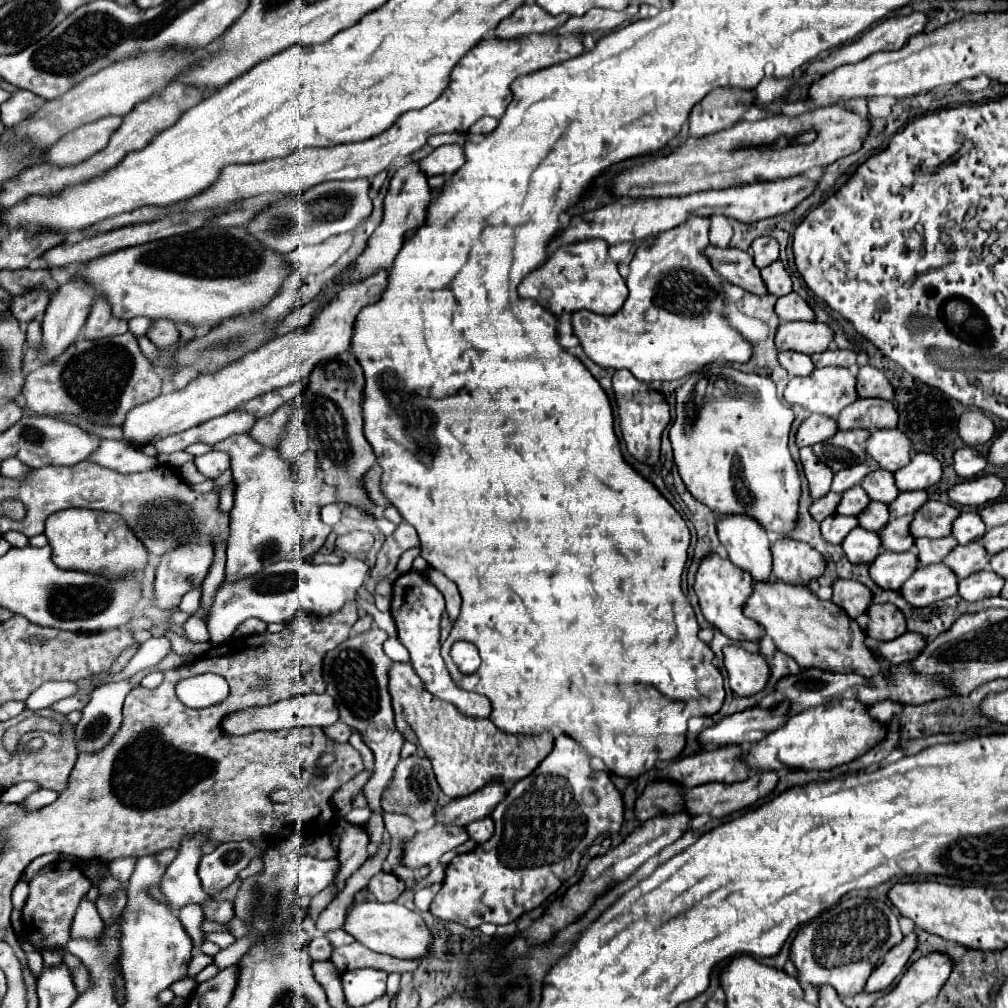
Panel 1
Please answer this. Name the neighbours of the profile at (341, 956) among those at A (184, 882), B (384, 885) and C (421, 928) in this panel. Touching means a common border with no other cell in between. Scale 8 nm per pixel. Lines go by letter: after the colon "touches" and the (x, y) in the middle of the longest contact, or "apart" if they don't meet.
A: apart
B: apart
C: touches (384, 953)

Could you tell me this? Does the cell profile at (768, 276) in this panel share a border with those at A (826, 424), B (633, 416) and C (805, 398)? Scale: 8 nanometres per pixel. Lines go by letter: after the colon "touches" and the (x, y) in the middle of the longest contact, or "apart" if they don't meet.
A: apart
B: apart
C: apart

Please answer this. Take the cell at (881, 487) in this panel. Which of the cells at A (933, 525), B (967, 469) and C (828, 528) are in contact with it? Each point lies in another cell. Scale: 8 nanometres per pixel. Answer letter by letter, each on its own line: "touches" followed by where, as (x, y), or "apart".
A: apart
B: apart
C: apart

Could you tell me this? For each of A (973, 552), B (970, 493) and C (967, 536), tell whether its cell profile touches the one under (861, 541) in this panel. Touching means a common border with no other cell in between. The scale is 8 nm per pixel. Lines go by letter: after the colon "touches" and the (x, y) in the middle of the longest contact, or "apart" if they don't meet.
A: apart
B: apart
C: apart

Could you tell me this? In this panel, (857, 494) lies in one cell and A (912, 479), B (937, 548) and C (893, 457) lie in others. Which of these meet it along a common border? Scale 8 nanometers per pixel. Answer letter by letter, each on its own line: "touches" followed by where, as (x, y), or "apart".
A: apart
B: apart
C: apart

